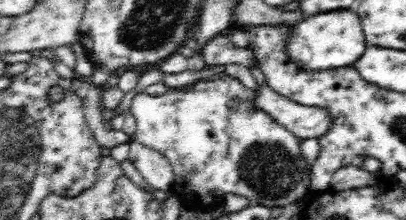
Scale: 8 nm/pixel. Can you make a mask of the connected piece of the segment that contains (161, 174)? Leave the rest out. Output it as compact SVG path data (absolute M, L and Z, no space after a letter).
M130 142L128 160L146 179L149 187L155 190L168 191L173 185L173 168L168 159L158 151L141 145L139 142Z

